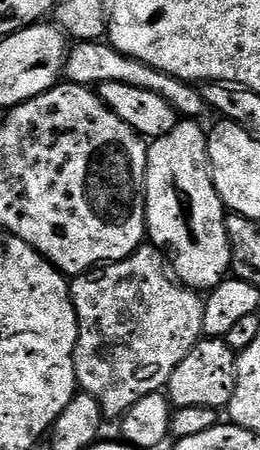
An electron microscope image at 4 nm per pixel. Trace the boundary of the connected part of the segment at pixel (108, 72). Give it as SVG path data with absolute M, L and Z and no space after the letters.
M105 41L74 42L65 57L64 78L68 82L78 83L81 87L90 89L100 88L102 83L122 83L123 85L135 85L135 89L147 89L151 93L159 93L159 97L163 97L175 108L178 116L189 121L200 120L202 118L200 115L207 111L205 99L194 84L184 83L182 79L171 77L143 61L119 53Z

